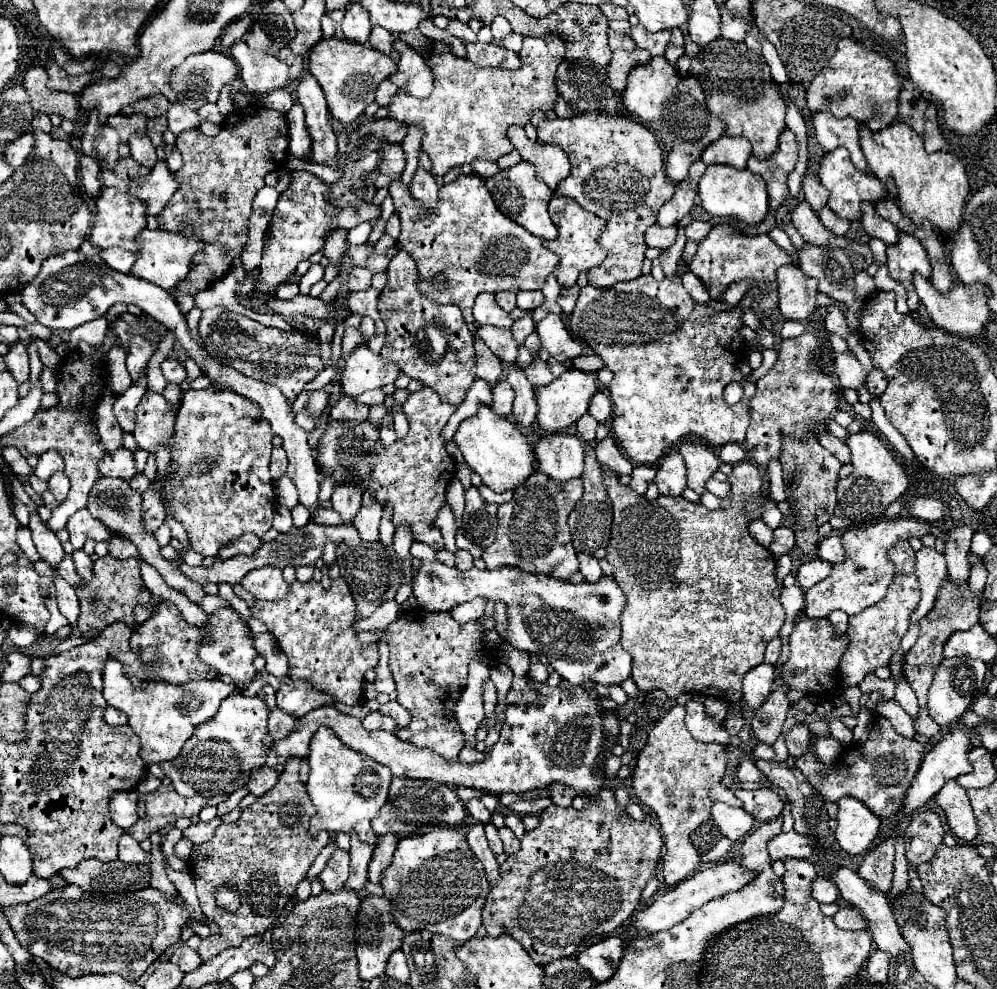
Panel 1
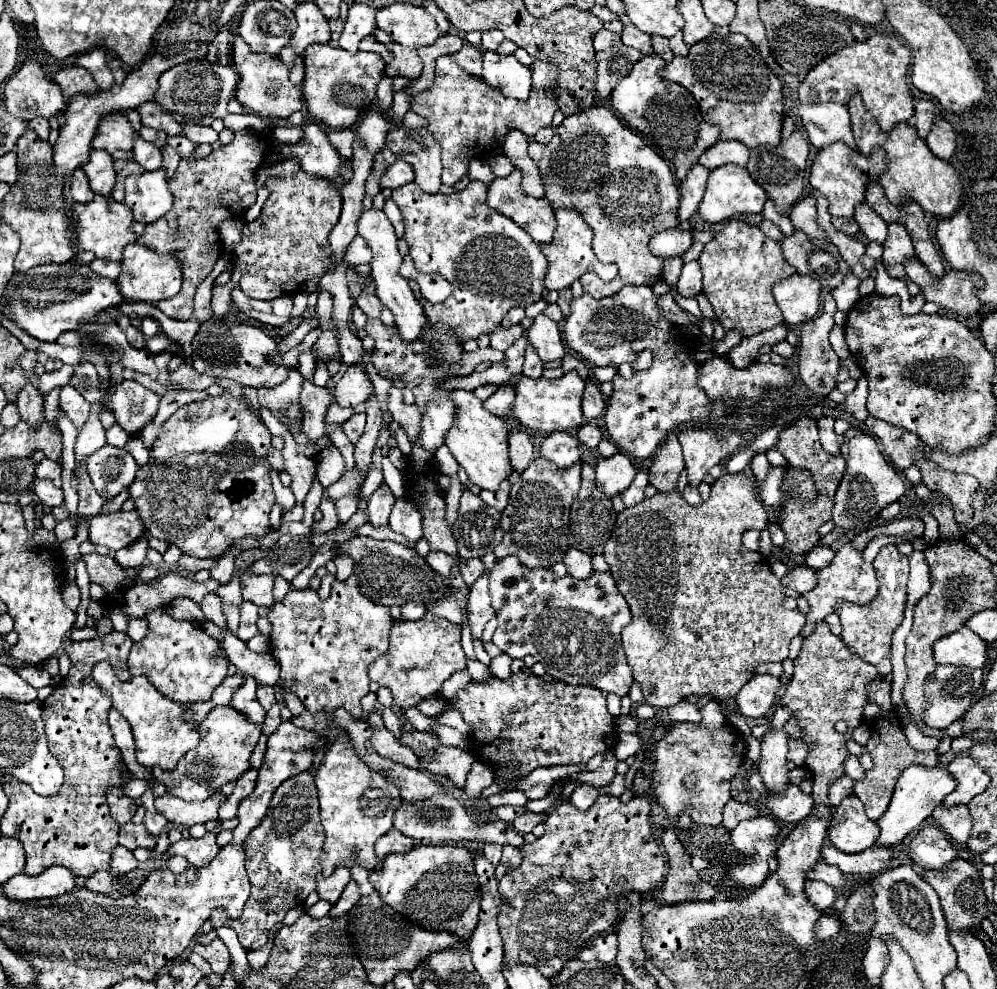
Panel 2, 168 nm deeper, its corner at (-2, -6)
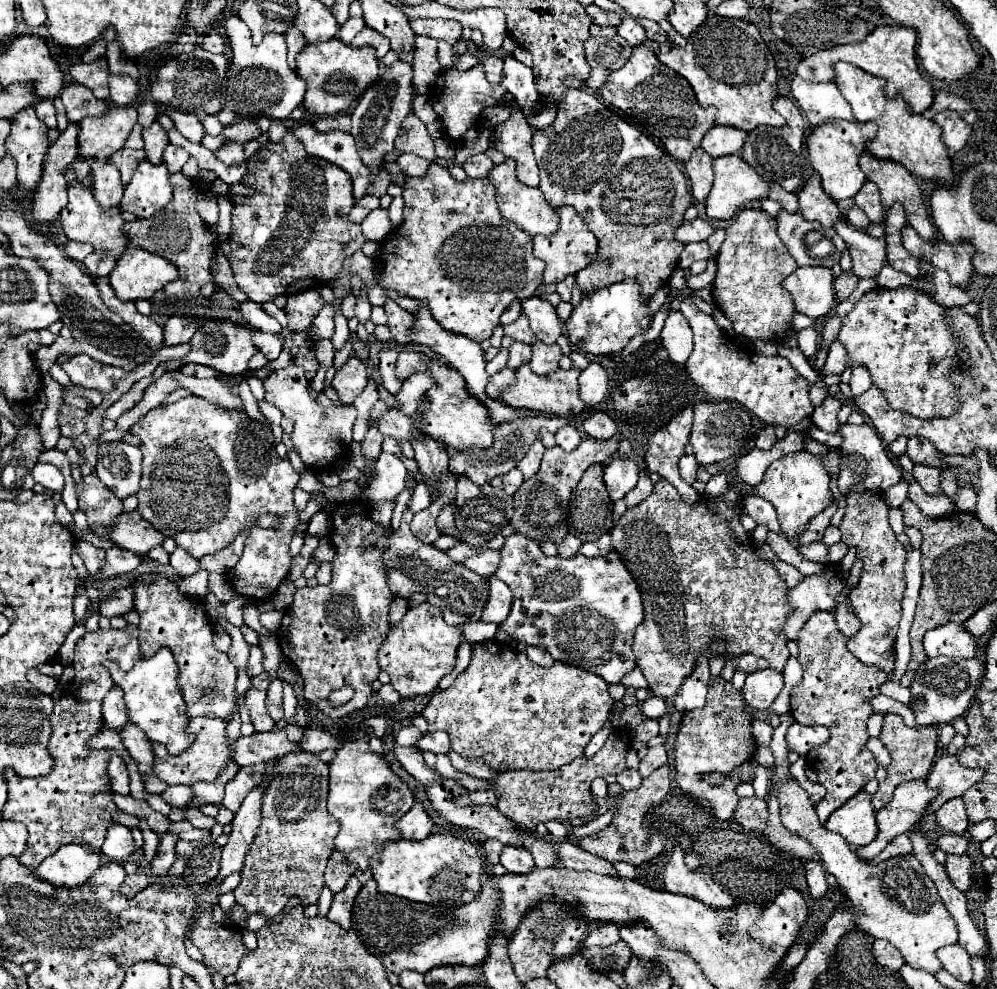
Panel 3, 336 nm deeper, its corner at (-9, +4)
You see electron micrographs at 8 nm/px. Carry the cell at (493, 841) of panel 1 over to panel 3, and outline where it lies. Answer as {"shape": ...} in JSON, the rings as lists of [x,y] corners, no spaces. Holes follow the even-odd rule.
{"shape":[[[488,839],[486,843],[484,843],[484,853],[486,853],[486,859],[492,863],[492,865],[496,865],[498,863],[498,857],[500,857],[500,851],[502,851],[502,843],[500,841],[496,841],[496,839]]]}

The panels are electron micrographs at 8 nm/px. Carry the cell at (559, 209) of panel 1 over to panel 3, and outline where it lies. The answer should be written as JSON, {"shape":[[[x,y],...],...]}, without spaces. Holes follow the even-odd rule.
{"shape":[[[568,205],[566,207],[558,207],[556,209],[558,217],[560,217],[560,225],[558,225],[558,231],[550,237],[534,237],[532,243],[534,243],[534,257],[542,259],[546,263],[546,269],[544,269],[544,283],[560,283],[564,281],[564,277],[568,275],[576,275],[580,269],[588,267],[594,259],[596,259],[596,249],[598,249],[598,241],[596,237],[586,229],[582,217],[576,215],[574,209],[570,209]]]}

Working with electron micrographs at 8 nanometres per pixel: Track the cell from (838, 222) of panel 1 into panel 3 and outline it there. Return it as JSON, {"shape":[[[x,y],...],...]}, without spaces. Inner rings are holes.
{"shape":[[[852,207],[852,209],[848,211],[846,219],[848,219],[854,227],[858,227],[858,229],[866,229],[866,227],[870,225],[870,221],[868,221],[866,213],[864,213],[860,207]]]}

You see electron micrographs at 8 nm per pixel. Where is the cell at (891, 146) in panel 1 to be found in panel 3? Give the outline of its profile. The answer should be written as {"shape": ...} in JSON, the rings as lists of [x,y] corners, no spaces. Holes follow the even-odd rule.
{"shape":[[[842,61],[834,65],[834,83],[844,95],[844,99],[850,103],[856,121],[870,119],[878,125],[876,137],[866,145],[866,149],[874,157],[892,159],[922,179],[938,179],[944,185],[952,185],[952,163],[946,145],[940,141],[942,129],[934,121],[914,113],[902,97],[886,97],[882,89],[884,79],[870,75],[860,67],[854,67],[852,63]]]}

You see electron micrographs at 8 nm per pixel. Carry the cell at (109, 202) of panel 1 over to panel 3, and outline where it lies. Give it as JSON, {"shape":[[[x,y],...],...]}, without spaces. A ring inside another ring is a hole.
{"shape":[[[78,181],[68,183],[68,205],[60,213],[60,227],[70,241],[90,243],[94,247],[94,251],[98,251],[98,253],[108,253],[108,255],[120,257],[128,243],[128,239],[122,231],[122,225],[124,225],[124,221],[122,221],[120,209],[102,211],[92,195],[92,189],[80,185]]]}

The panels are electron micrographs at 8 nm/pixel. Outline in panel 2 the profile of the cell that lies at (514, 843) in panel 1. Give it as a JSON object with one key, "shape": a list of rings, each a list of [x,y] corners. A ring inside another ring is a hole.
{"shape":[[[505,845],[505,847],[503,847],[501,863],[503,863],[507,869],[515,869],[515,867],[521,863],[521,853],[519,853],[519,849],[513,847],[513,845]]]}

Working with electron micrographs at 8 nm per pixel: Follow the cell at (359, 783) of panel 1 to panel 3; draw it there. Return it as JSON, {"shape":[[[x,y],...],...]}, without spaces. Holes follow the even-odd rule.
{"shape":[[[368,737],[350,741],[336,751],[334,761],[330,763],[330,791],[328,791],[328,811],[340,823],[340,831],[334,839],[334,847],[344,851],[348,855],[348,861],[356,863],[362,871],[368,867],[370,855],[378,853],[382,843],[400,839],[400,831],[394,825],[396,821],[400,821],[400,817],[404,817],[404,813],[408,813],[408,809],[412,809],[412,803],[414,803],[414,793],[398,775],[394,775],[394,771],[390,769],[384,757],[376,757],[376,753],[370,751]]]}

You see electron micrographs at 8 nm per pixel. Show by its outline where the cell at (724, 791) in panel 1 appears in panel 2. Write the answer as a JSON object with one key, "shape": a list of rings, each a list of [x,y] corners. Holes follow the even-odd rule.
{"shape":[[[729,801],[729,805],[725,805],[725,809],[723,809],[723,827],[727,829],[727,831],[731,831],[741,819],[753,819],[753,817],[757,817],[759,813],[757,813],[757,809],[753,809],[751,805],[747,805],[747,803],[737,803],[737,801]]]}

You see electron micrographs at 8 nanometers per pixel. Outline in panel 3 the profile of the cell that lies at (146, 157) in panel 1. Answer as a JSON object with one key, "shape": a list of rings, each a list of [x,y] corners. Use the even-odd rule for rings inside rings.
{"shape":[[[154,121],[148,129],[144,129],[142,135],[144,135],[144,151],[148,161],[152,161],[154,165],[162,163],[162,151],[168,145],[166,131],[160,127],[158,121]]]}

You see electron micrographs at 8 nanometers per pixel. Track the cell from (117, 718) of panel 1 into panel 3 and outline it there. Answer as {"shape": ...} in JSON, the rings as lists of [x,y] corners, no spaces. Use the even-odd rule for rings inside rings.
{"shape":[[[112,687],[108,697],[104,697],[102,713],[104,713],[104,723],[112,729],[122,729],[126,723],[130,723],[124,707],[124,691],[120,687]]]}

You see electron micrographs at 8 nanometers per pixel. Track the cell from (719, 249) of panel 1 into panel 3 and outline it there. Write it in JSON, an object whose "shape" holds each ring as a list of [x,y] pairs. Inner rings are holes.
{"shape":[[[744,209],[738,213],[734,223],[726,229],[726,239],[716,255],[718,273],[712,283],[712,297],[716,307],[732,321],[736,333],[752,339],[752,341],[770,341],[782,345],[788,329],[792,329],[792,317],[796,313],[792,297],[782,287],[784,277],[788,277],[798,265],[780,241],[776,233],[776,221],[762,209]]]}

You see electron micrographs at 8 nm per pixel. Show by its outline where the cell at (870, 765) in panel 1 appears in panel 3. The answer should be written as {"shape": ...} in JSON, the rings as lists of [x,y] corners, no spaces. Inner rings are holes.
{"shape":[[[886,713],[884,717],[884,727],[880,733],[880,741],[886,745],[886,749],[892,755],[892,763],[888,767],[888,777],[884,783],[880,783],[880,789],[876,795],[872,795],[872,805],[876,811],[886,807],[894,795],[894,789],[904,783],[904,781],[914,781],[914,779],[926,779],[930,773],[934,759],[936,759],[936,749],[938,749],[938,729],[936,727],[908,727],[900,715],[896,713]]]}

